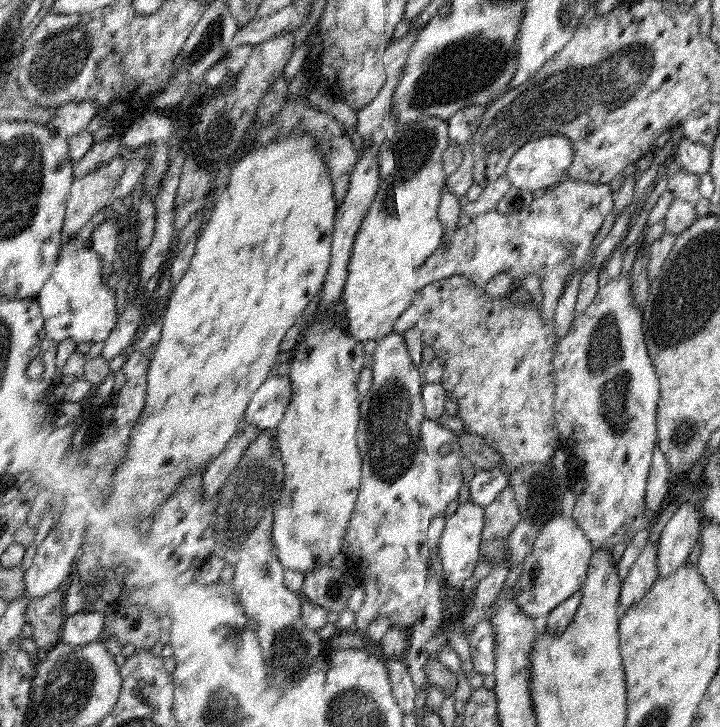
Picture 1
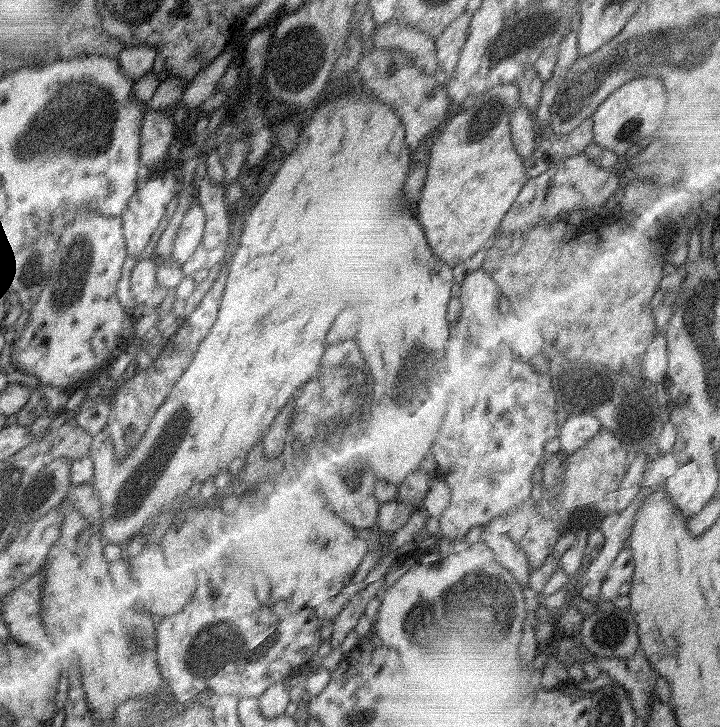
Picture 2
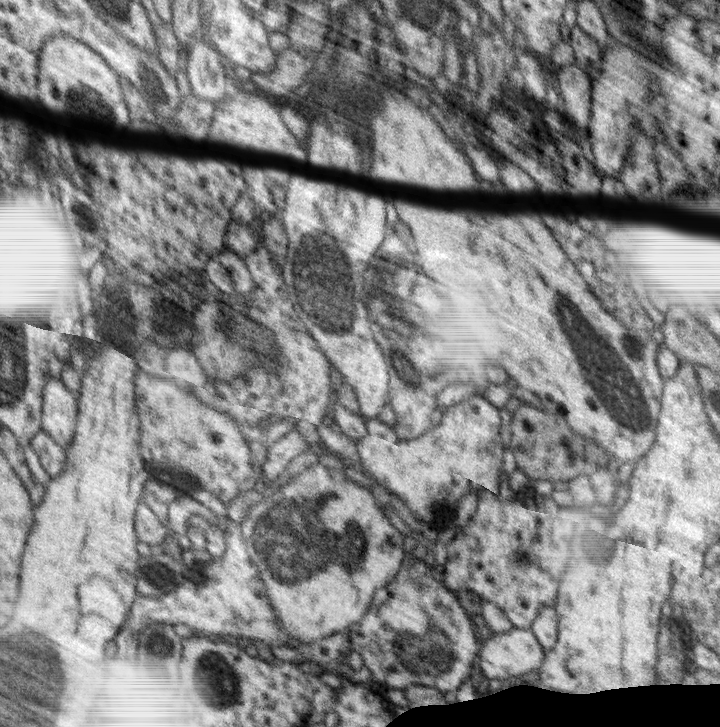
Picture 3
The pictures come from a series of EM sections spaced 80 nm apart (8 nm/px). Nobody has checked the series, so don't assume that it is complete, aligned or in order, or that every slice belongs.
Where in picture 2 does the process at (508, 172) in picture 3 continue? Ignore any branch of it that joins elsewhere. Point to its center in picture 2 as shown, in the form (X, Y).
(190, 234)

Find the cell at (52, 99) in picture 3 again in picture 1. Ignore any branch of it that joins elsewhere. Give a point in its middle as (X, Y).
(541, 165)

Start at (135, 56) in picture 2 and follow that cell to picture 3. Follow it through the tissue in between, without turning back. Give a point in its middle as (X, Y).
(588, 16)

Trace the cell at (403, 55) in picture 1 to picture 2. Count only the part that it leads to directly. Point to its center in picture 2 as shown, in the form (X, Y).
(450, 43)

